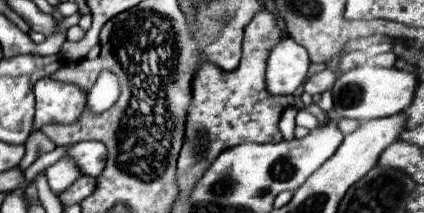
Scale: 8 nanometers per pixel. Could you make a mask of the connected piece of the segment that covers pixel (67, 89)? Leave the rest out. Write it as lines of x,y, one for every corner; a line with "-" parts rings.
44,77
36,83
34,129
50,123
76,123
86,107
86,91
74,83

